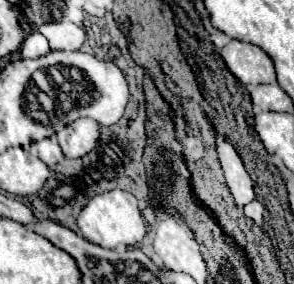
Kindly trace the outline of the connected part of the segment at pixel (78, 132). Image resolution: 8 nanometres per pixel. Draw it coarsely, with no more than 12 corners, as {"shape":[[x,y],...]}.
{"shape":[[79,118],[59,130],[67,158],[81,158],[95,148],[99,124]]}

